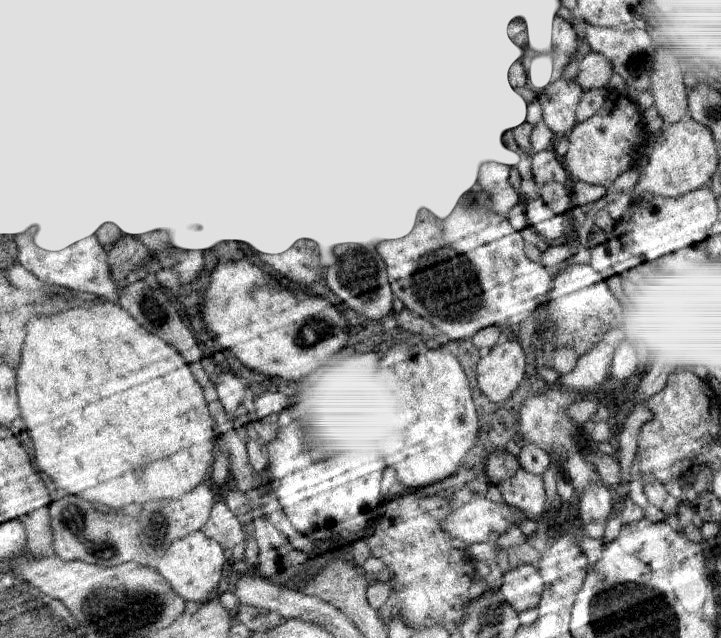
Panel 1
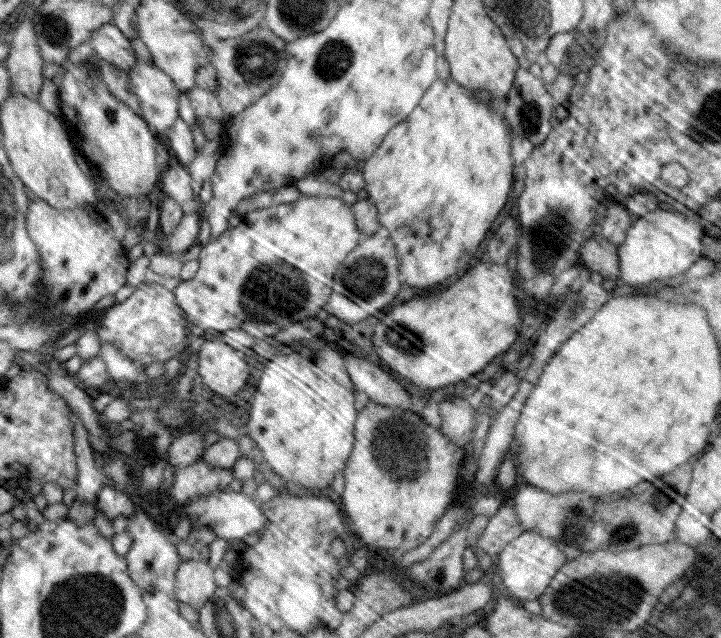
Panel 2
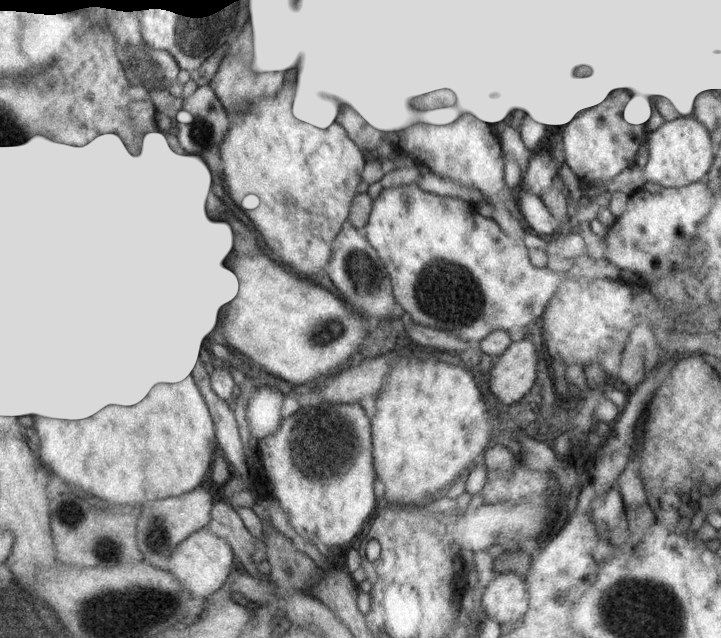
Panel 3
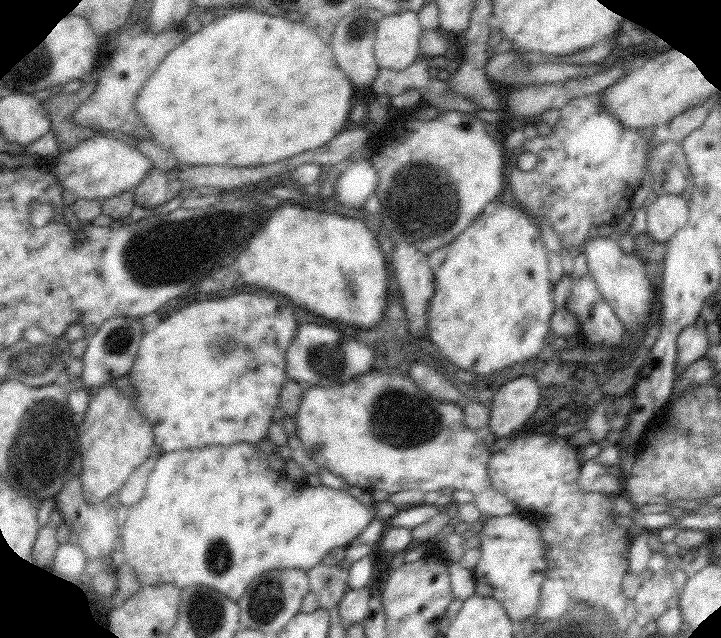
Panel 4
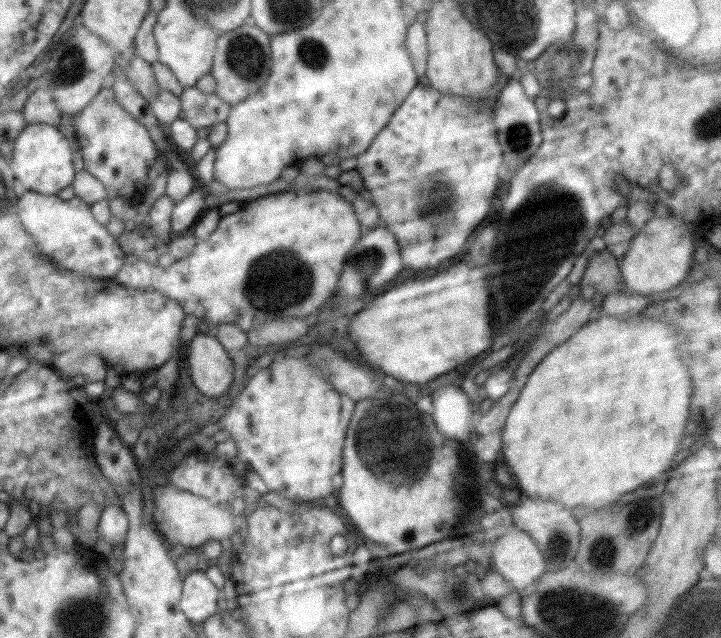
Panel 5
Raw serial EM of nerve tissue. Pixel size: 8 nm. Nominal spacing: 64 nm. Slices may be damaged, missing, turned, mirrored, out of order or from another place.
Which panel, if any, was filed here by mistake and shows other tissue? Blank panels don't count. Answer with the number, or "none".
none

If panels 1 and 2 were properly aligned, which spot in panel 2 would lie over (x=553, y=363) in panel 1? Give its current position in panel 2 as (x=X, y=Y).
(x=169, y=364)

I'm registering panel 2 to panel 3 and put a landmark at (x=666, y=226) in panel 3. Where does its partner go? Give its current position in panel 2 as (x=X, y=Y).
(x=76, y=256)

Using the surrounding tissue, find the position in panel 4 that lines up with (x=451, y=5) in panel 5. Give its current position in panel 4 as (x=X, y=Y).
(x=86, y=490)

